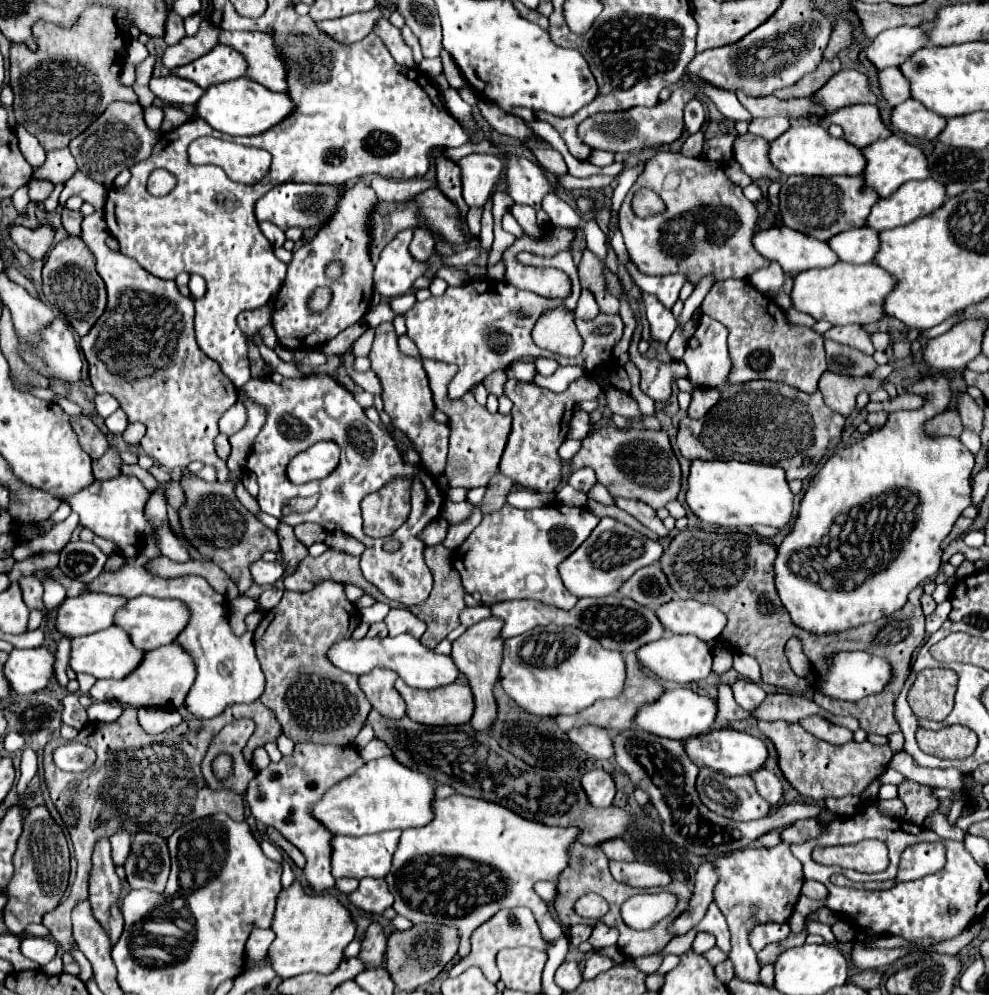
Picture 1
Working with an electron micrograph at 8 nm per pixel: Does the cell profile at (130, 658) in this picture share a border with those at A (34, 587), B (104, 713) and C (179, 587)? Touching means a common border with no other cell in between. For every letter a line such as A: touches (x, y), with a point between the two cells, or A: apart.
A: apart
B: apart
C: apart

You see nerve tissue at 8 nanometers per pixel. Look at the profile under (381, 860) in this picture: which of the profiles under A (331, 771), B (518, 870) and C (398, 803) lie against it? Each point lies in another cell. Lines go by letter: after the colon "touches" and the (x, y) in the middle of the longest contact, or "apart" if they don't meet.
A: touches (330, 858)
B: touches (393, 854)
C: touches (368, 834)

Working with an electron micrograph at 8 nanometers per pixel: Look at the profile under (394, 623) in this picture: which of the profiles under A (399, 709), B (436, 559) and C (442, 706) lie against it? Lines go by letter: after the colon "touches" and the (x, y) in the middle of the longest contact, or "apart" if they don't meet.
A: apart
B: touches (420, 619)
C: apart

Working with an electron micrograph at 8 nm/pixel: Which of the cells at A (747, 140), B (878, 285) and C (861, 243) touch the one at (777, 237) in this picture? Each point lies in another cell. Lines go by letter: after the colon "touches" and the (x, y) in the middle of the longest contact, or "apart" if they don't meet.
A: apart
B: touches (817, 267)
C: touches (833, 250)

